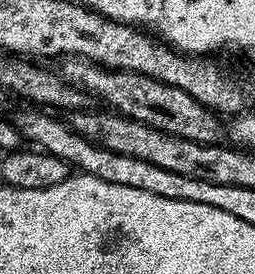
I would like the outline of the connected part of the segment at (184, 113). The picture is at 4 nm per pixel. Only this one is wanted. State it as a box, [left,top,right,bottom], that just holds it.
[59,57,223,144]

